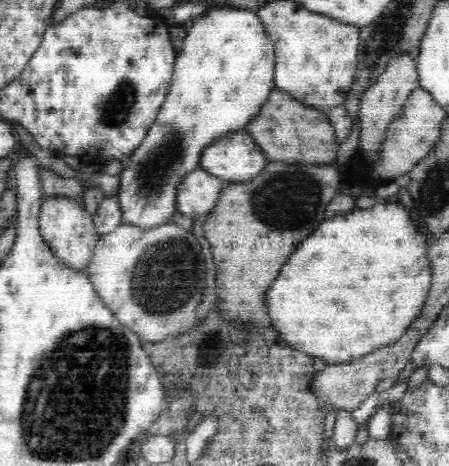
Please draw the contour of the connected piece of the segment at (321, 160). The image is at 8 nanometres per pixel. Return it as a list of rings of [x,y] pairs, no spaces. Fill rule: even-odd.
[[[274,88],[269,94],[265,104],[245,126],[244,131],[257,142],[269,161],[277,163],[330,165],[335,162],[340,145],[337,143],[334,127],[330,124],[326,111],[306,106],[278,88]]]

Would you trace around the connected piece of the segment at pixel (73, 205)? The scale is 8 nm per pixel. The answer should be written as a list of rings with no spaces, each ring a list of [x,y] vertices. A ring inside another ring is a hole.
[[[46,197],[41,201],[38,229],[43,240],[54,251],[54,256],[58,257],[62,264],[76,270],[86,270],[96,243],[102,237],[84,204],[70,197]]]

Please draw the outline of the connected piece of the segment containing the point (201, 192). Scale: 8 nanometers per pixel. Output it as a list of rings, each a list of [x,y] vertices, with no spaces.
[[[202,168],[189,172],[177,188],[178,212],[191,218],[206,216],[214,208],[224,184],[228,183]]]

